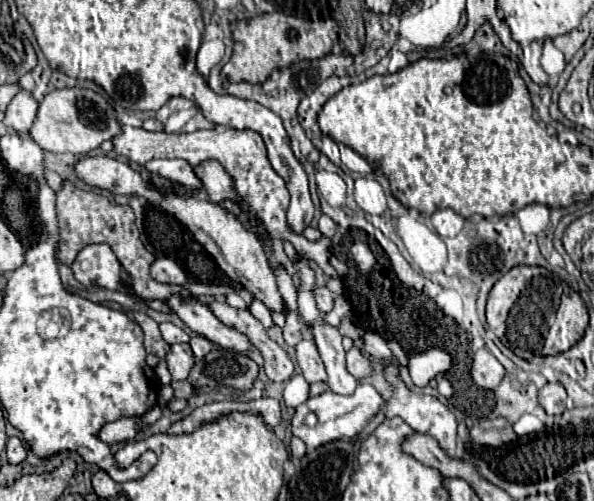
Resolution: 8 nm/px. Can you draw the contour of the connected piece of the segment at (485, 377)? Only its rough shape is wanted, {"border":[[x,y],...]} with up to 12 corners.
{"border":[[484,347],[474,353],[472,379],[496,389],[504,379],[502,363]]}

